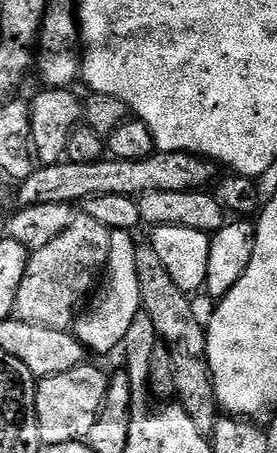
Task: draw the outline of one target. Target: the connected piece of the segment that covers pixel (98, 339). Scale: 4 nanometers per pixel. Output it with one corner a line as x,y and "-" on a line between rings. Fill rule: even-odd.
126,231
111,232
112,251
108,251
108,263
104,274
106,293
100,294
101,292
99,292
79,312
72,326
72,332
77,337
78,342
91,354
110,353
113,349
115,352
128,335
128,327
132,327
132,319
136,319
136,315
142,312
140,279
136,279
136,251
138,245
130,237
133,236

